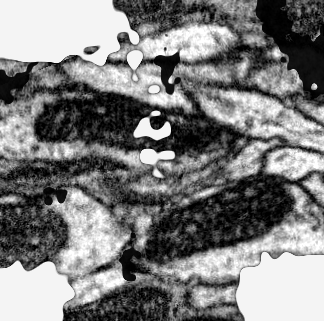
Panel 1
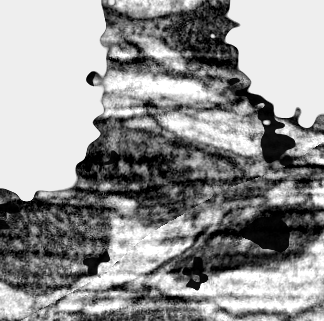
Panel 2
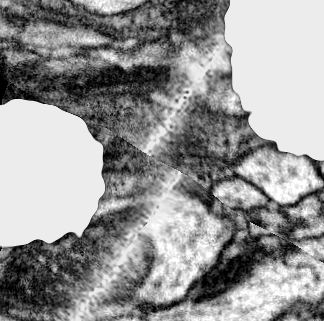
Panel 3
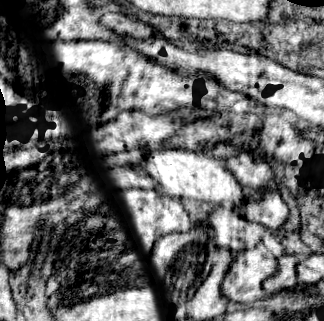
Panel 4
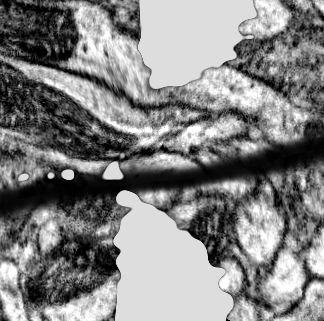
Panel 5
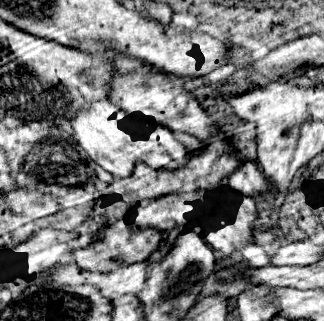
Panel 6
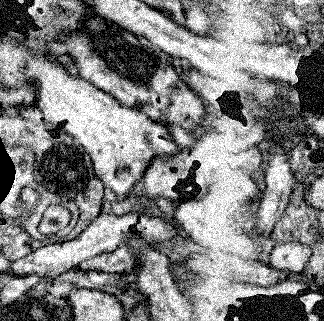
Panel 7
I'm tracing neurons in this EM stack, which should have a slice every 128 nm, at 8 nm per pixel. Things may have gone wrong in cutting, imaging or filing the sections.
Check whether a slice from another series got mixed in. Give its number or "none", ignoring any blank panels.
none

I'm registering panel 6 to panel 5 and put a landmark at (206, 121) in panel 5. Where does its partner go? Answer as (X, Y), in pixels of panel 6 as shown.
(210, 90)

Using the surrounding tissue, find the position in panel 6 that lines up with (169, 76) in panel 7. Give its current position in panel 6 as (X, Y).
(154, 69)

